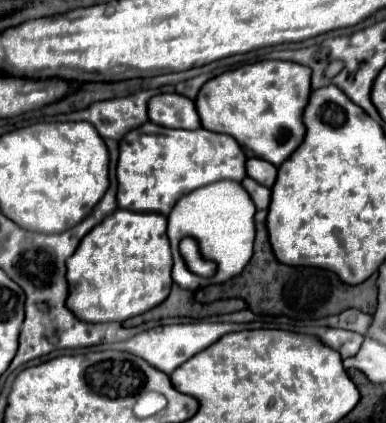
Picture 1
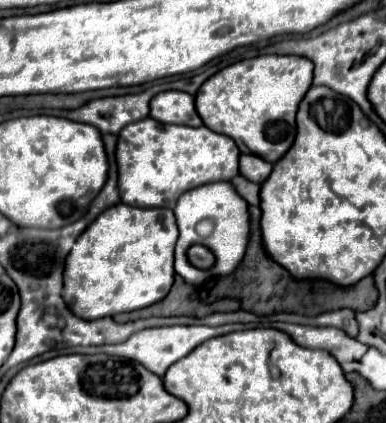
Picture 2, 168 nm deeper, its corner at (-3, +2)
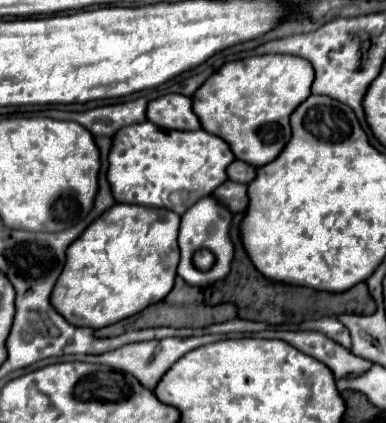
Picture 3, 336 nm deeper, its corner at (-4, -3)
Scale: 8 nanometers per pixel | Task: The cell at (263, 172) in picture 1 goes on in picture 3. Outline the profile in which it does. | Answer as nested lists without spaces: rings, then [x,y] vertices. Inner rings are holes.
[[[234,161],[230,167],[228,167],[228,177],[236,183],[252,183],[256,179],[256,167],[250,165],[250,163],[244,163],[244,161]]]

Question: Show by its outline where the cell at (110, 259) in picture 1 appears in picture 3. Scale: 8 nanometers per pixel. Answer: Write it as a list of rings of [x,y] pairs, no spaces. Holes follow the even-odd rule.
[[[116,203],[104,211],[70,247],[68,259],[52,291],[52,305],[70,323],[78,327],[100,329],[118,323],[130,315],[144,311],[146,307],[162,301],[174,285],[178,267],[178,227],[180,215],[168,209],[152,209],[140,205]]]

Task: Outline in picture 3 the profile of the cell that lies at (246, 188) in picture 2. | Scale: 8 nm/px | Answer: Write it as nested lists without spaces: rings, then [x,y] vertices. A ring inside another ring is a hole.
[[[226,181],[212,193],[220,203],[224,203],[232,213],[246,211],[248,207],[248,193],[246,187],[236,183],[236,181]]]

